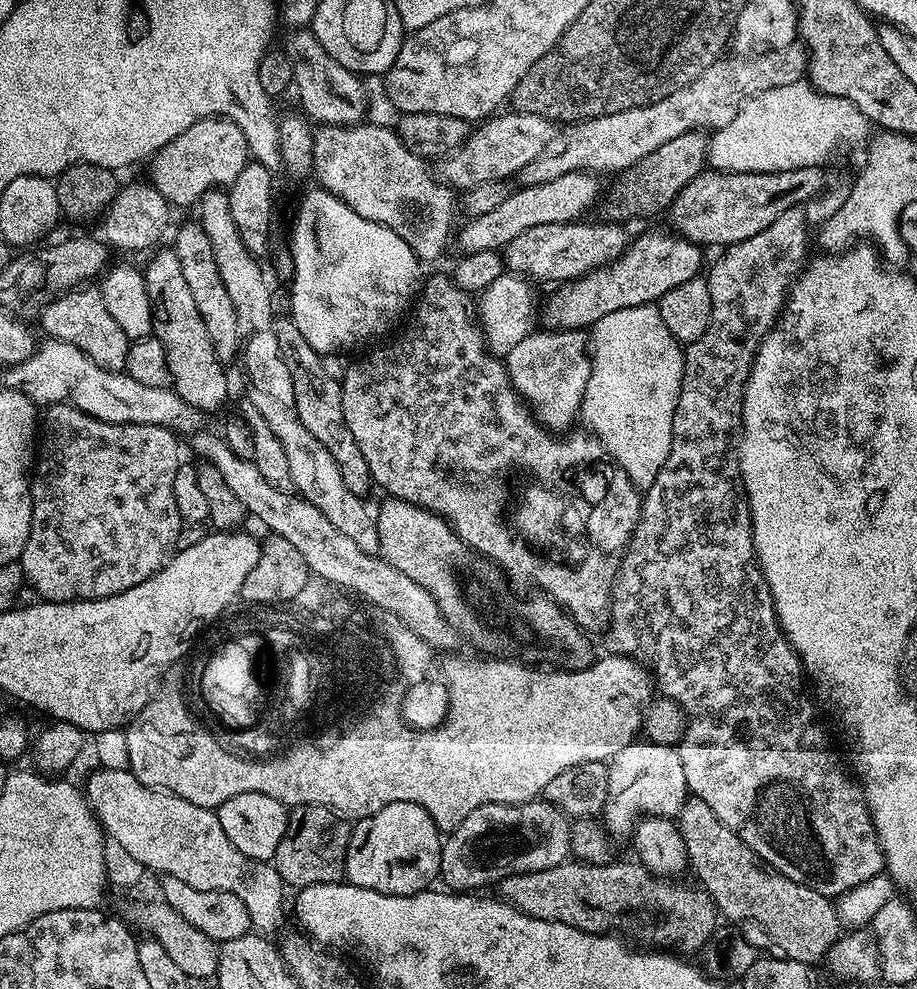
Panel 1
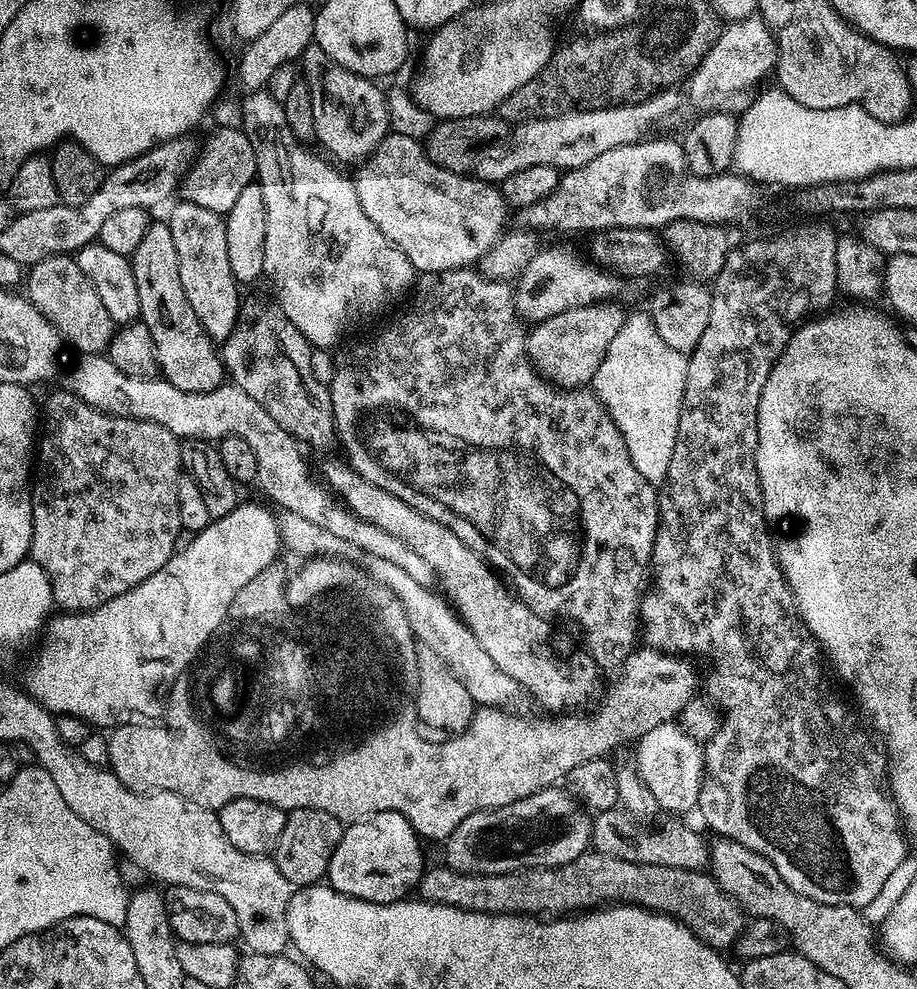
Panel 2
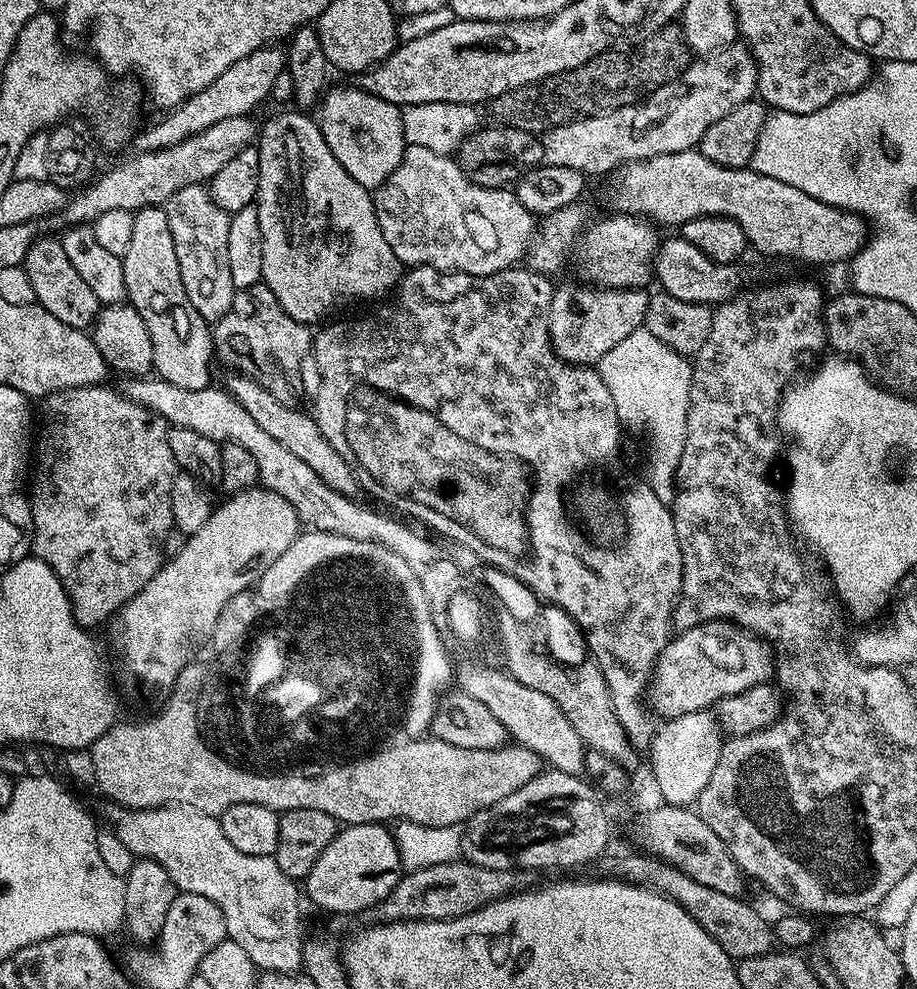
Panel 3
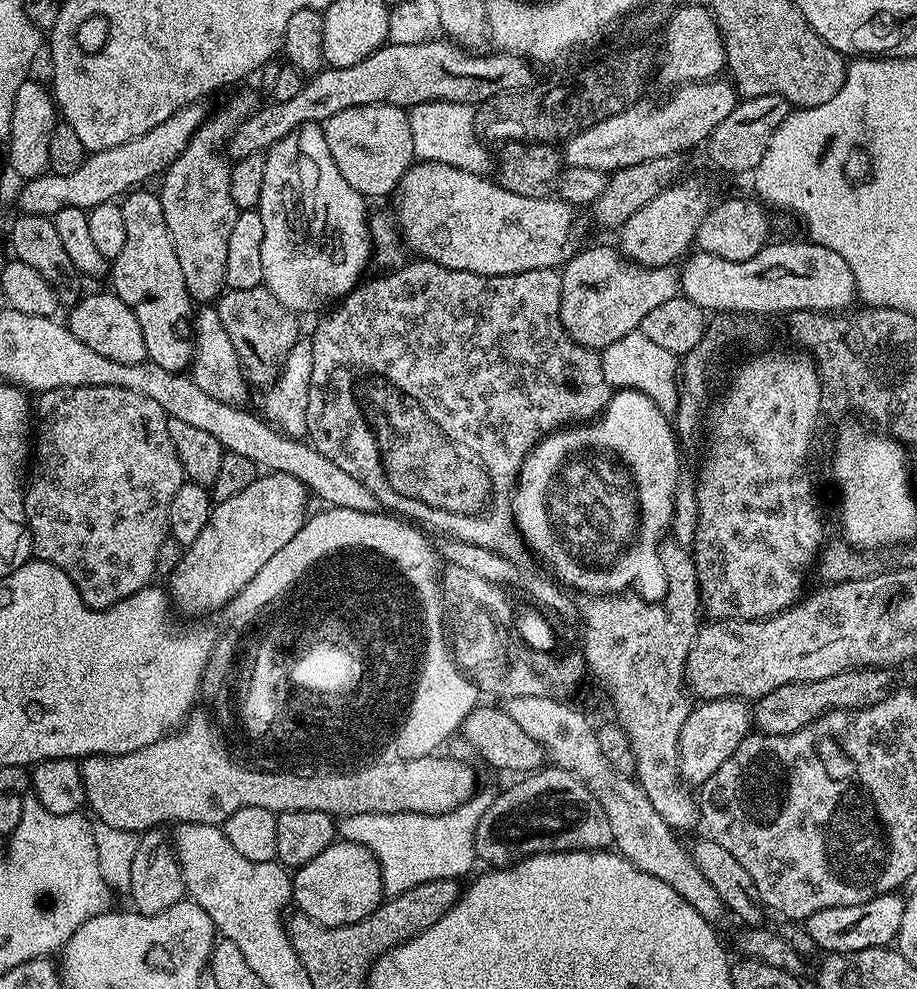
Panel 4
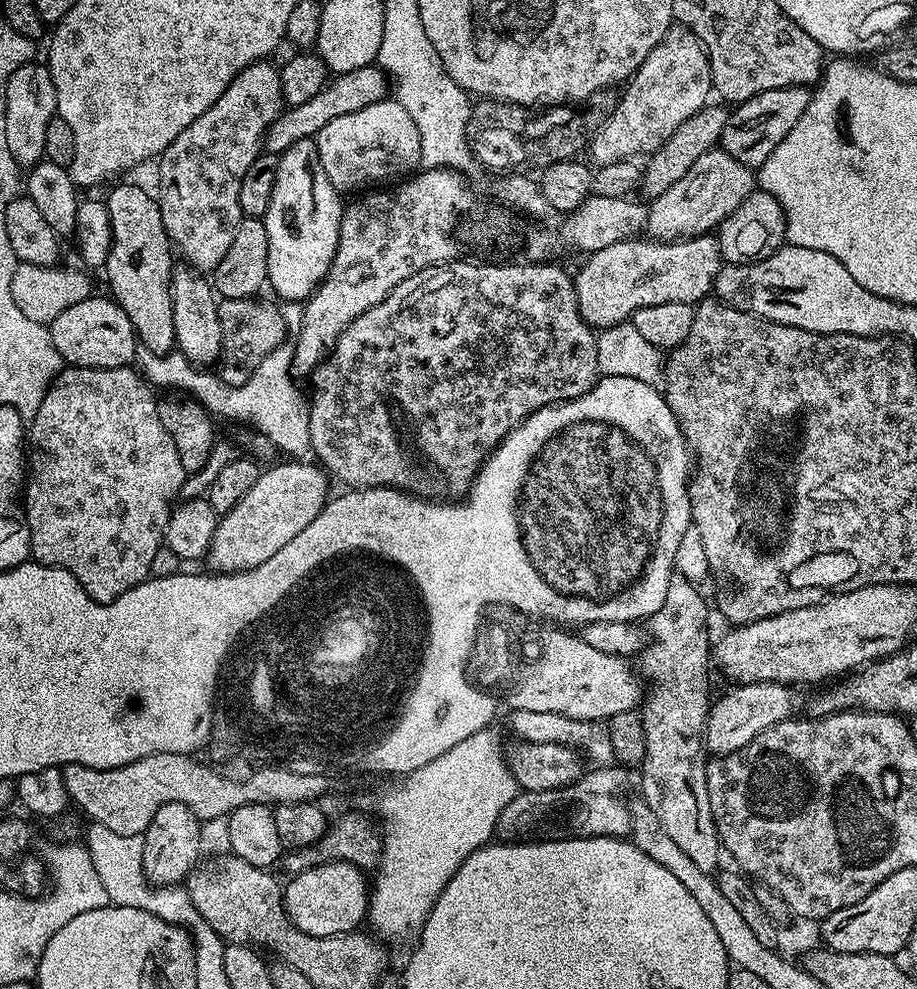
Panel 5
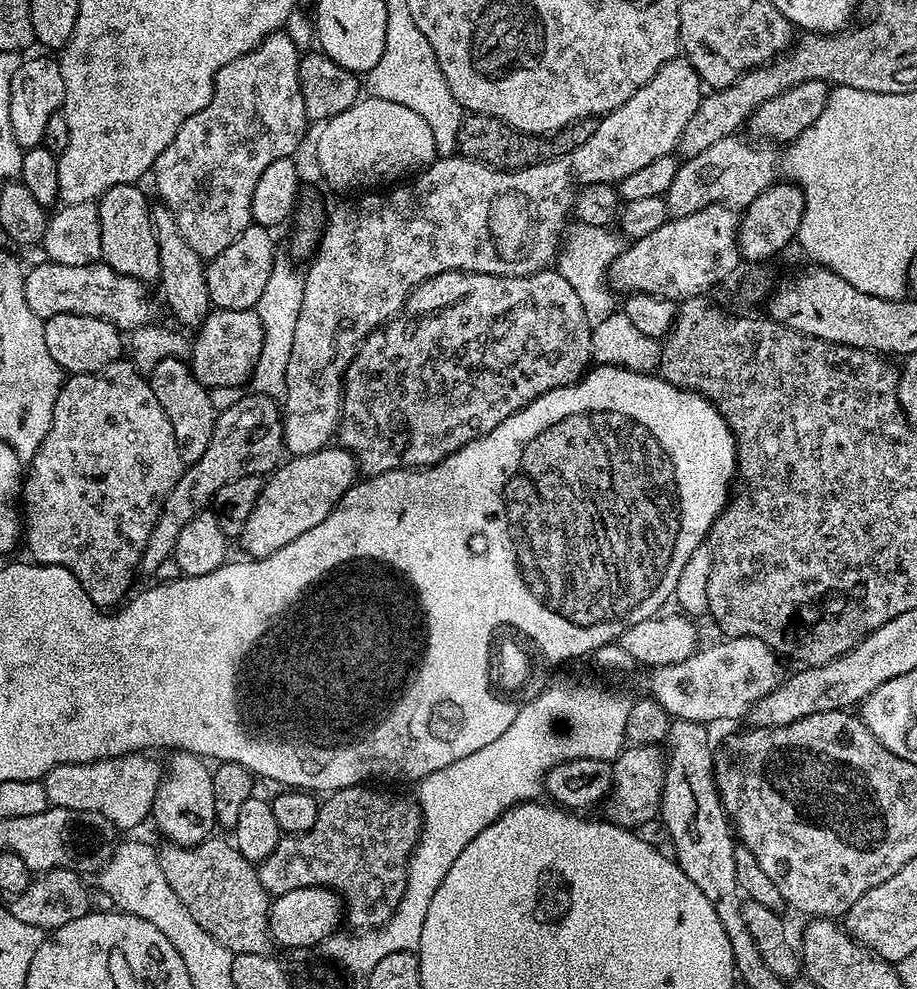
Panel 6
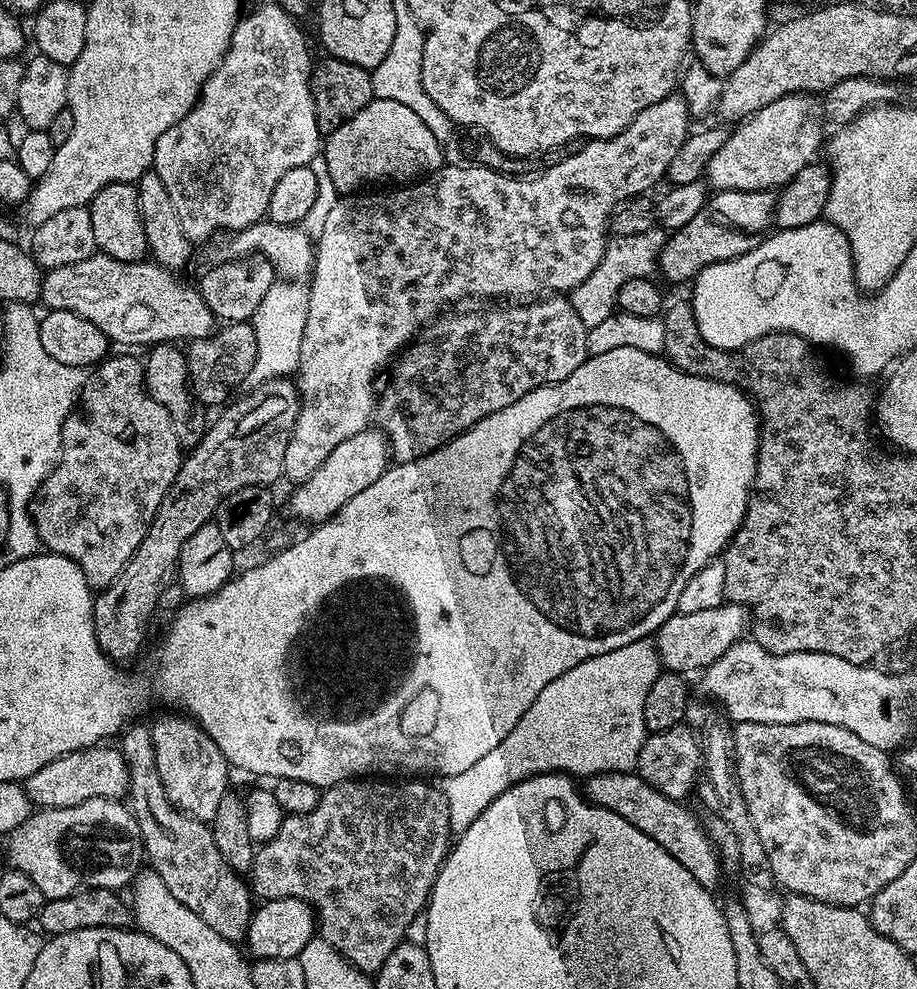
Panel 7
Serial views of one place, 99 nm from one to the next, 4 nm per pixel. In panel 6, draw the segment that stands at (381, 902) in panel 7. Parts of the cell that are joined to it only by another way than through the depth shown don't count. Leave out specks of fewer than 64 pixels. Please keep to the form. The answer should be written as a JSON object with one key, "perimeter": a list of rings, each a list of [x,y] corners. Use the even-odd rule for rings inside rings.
{"perimeter":[[[380,786],[343,788],[331,793],[321,803],[318,819],[314,821],[314,826],[310,826],[310,830],[293,836],[281,835],[278,846],[274,846],[274,854],[258,865],[256,873],[269,897],[290,894],[290,890],[302,890],[310,886],[330,888],[340,896],[346,924],[352,927],[349,929],[380,928],[394,915],[398,902],[402,902],[408,877],[408,860],[416,849],[416,841],[420,839],[423,826],[424,817],[420,814],[420,806],[411,795],[383,792]]]}

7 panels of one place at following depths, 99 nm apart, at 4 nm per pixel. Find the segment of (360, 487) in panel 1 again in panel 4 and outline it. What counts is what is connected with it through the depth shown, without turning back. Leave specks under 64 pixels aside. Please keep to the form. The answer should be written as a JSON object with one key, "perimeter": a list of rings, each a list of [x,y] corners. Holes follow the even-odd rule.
{"perimeter":[[[263,286],[250,290],[228,290],[219,297],[215,310],[238,350],[240,364],[253,385],[269,386],[280,377],[281,368],[297,339],[302,336],[297,313],[290,311]]]}

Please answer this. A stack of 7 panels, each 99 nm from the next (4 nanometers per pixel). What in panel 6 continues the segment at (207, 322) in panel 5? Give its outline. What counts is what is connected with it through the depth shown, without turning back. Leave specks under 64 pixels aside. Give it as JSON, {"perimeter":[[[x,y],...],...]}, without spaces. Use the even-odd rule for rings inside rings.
{"perimeter":[[[163,202],[152,204],[152,225],[158,238],[158,258],[160,259],[160,278],[158,287],[164,291],[164,300],[172,307],[172,312],[191,330],[199,329],[210,311],[210,294],[206,290],[206,261],[193,250],[190,242],[182,238],[182,230],[178,230],[178,222],[174,222],[174,214]]]}

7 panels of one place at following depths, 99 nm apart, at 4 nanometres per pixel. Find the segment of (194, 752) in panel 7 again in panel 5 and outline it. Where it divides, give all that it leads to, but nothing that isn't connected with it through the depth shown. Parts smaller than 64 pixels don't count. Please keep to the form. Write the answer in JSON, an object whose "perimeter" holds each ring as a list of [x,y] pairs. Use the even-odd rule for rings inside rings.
{"perimeter":[[[178,802],[158,806],[150,826],[142,833],[142,870],[154,887],[171,888],[187,881],[199,861],[196,859],[200,856],[200,828],[201,821],[186,806]]]}

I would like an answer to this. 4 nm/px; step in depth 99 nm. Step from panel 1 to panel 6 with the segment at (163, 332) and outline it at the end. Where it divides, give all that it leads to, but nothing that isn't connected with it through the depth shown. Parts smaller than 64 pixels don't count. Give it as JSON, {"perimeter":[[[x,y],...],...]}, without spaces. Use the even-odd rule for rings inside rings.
{"perimeter":[[[119,184],[106,190],[98,201],[100,225],[102,226],[102,260],[118,274],[126,274],[141,282],[159,281],[160,259],[158,258],[158,238],[152,225],[152,204],[144,197],[144,192],[136,184]]]}

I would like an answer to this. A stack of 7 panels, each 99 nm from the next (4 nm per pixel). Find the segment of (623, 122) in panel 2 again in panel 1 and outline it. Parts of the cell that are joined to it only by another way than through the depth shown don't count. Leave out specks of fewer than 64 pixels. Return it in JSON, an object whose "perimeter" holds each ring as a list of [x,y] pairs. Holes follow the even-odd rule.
{"perimeter":[[[508,110],[505,116],[500,115],[493,114],[479,126],[473,127],[467,142],[439,161],[439,179],[449,188],[467,190],[482,182],[508,180],[515,177],[530,162],[534,162],[534,158],[553,147],[558,136],[558,128],[553,121],[538,114],[515,110]]]}

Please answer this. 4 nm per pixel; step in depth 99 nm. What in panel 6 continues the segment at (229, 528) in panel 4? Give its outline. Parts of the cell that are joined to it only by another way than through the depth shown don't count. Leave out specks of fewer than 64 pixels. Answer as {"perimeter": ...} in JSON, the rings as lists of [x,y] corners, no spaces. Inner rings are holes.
{"perimeter":[[[339,446],[320,448],[314,454],[305,456],[292,456],[289,461],[289,464],[281,463],[267,477],[260,497],[240,531],[238,543],[248,551],[245,553],[249,557],[274,554],[274,550],[282,550],[282,546],[294,542],[298,534],[314,530],[314,526],[333,512],[337,502],[358,480],[356,457]]]}

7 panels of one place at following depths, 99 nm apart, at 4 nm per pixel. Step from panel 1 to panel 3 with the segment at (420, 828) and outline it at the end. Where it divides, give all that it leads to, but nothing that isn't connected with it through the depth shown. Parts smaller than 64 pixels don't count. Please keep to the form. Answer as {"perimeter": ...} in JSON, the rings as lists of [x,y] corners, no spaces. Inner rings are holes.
{"perimeter":[[[383,823],[349,824],[337,831],[336,837],[322,850],[314,870],[303,881],[302,888],[324,912],[337,912],[348,916],[351,912],[364,912],[375,909],[394,886],[398,886],[402,875],[402,865],[396,837],[388,832]]]}

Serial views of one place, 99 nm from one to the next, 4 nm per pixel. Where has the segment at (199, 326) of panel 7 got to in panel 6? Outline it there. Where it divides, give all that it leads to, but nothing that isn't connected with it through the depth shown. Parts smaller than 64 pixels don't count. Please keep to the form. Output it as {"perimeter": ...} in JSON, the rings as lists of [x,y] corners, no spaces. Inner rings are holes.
{"perimeter":[[[43,262],[37,268],[29,267],[24,278],[26,306],[44,321],[54,314],[86,314],[109,320],[121,330],[147,325],[153,318],[152,304],[143,283],[126,274],[118,274],[108,264],[97,262],[90,266],[62,266]]]}

